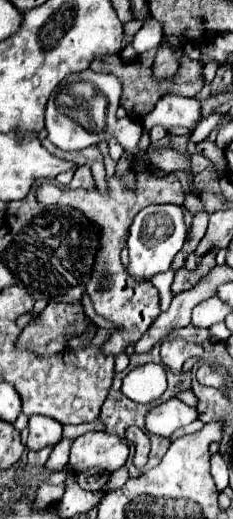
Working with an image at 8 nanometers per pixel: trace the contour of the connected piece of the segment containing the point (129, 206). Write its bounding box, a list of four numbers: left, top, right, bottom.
[37,164,185,356]

